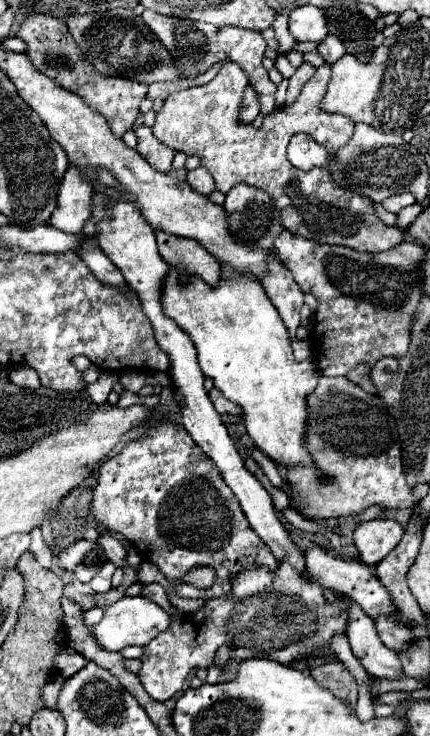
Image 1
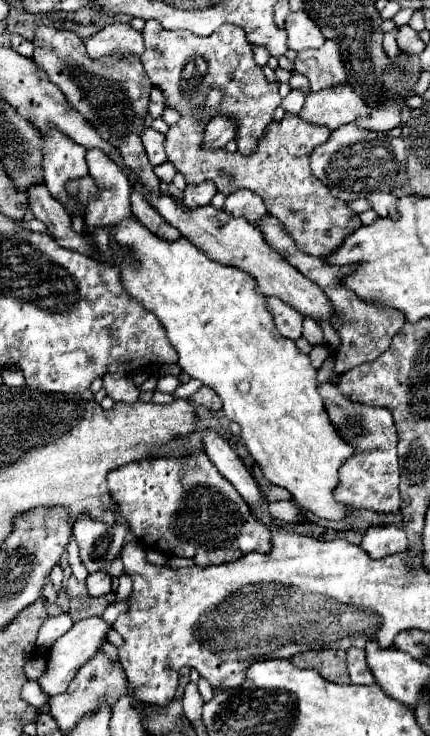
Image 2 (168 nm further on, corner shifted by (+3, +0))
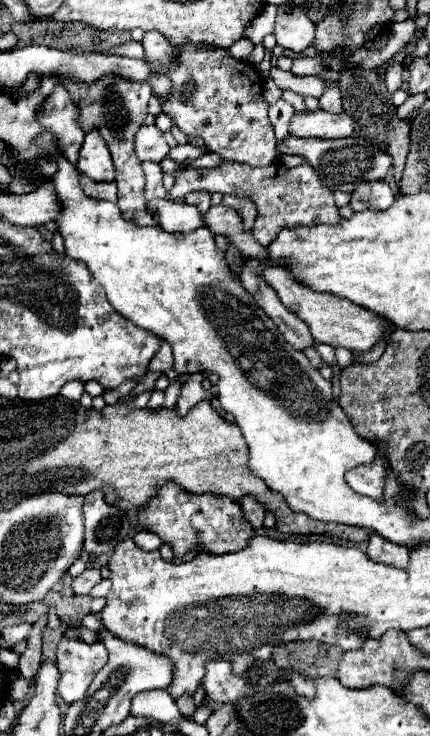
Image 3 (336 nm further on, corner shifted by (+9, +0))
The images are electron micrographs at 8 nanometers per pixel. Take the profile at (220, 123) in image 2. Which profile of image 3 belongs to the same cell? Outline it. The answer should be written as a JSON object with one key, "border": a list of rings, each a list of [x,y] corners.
{"border":[[[188,142],[188,144],[184,144],[184,146],[174,146],[174,148],[170,148],[168,156],[170,156],[172,160],[180,162],[180,164],[190,164],[190,162],[194,162],[196,158],[202,158],[206,152],[208,152],[206,146],[204,146],[204,148],[198,148],[198,146],[192,146],[192,144]]]}

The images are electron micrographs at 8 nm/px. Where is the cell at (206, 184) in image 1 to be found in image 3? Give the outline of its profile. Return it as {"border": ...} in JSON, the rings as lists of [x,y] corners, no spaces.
{"border":[[[204,190],[190,192],[188,196],[184,196],[184,202],[186,202],[186,204],[194,204],[194,206],[204,214],[204,212],[208,212],[208,208],[210,208],[210,192],[204,192]]]}

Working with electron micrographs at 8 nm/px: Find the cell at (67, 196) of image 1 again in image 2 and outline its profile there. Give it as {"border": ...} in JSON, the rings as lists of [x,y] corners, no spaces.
{"border":[[[48,126],[46,132],[40,132],[42,136],[42,170],[44,170],[44,182],[52,196],[60,200],[66,208],[72,208],[76,204],[74,198],[66,194],[66,182],[74,178],[82,178],[88,174],[88,166],[84,160],[86,148],[76,144],[72,138],[64,136],[58,128]]]}

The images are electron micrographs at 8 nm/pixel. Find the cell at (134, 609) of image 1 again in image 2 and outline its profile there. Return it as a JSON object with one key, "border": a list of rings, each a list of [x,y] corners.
{"border":[[[94,616],[94,618],[86,618],[86,620],[80,620],[76,622],[64,636],[60,636],[48,650],[48,656],[46,656],[46,670],[44,674],[38,678],[38,684],[42,686],[44,694],[48,698],[56,696],[56,694],[62,694],[66,692],[66,688],[70,686],[70,682],[74,680],[76,672],[82,668],[82,664],[86,660],[90,660],[98,650],[102,650],[102,642],[106,640],[106,632],[110,630],[112,626],[106,624],[102,618]]]}

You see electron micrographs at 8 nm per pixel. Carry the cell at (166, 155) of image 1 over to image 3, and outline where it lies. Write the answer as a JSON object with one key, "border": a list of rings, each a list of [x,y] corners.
{"border":[[[142,126],[136,132],[136,154],[142,162],[160,162],[168,152],[170,148],[162,136],[162,130],[158,130],[156,126]]]}

